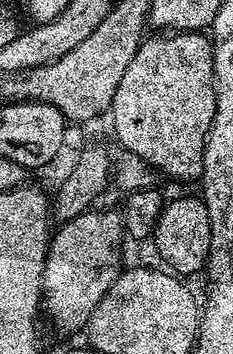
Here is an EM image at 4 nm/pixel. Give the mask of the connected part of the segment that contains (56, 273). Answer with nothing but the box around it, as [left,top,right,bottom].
[42,209,124,331]

